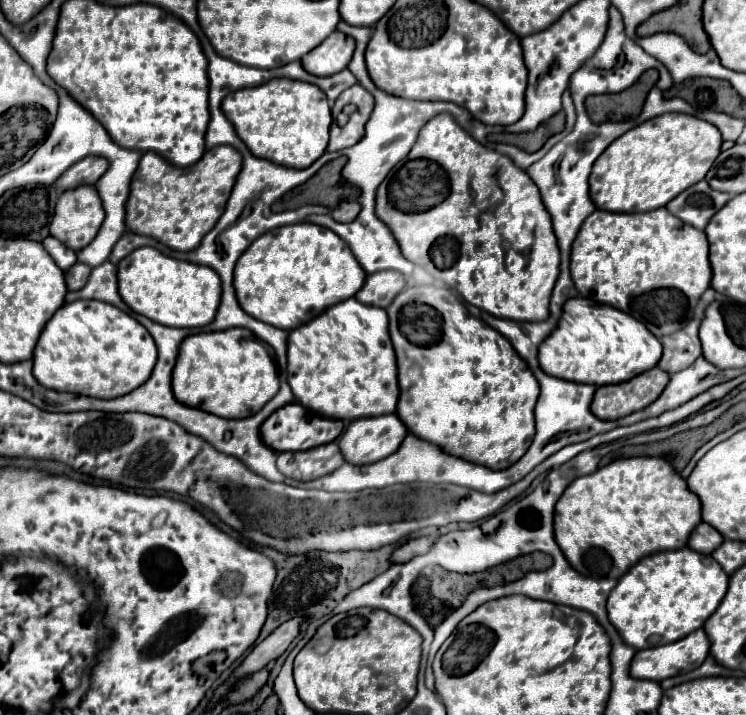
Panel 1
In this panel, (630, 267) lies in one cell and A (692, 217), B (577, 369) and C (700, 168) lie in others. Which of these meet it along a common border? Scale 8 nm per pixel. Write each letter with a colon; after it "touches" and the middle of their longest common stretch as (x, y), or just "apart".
A: touches (683, 221)
B: touches (622, 311)
C: touches (630, 212)

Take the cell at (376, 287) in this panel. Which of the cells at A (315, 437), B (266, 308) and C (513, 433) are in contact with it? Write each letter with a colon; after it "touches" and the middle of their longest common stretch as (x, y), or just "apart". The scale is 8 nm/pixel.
A: apart
B: touches (361, 286)
C: touches (396, 295)

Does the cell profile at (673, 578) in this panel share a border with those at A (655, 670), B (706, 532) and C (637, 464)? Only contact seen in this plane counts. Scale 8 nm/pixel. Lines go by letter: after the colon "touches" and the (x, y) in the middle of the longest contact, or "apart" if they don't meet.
A: touches (671, 642)
B: touches (697, 551)
C: touches (647, 556)

